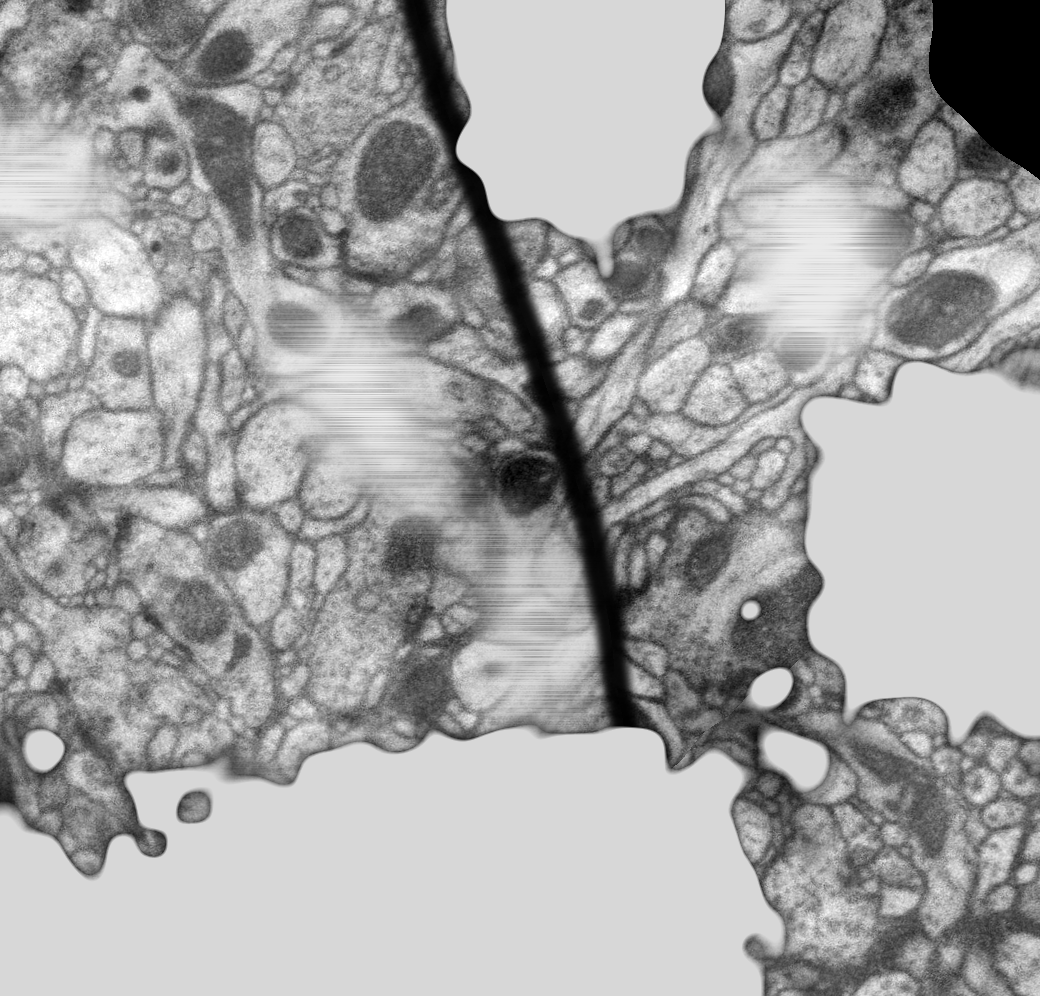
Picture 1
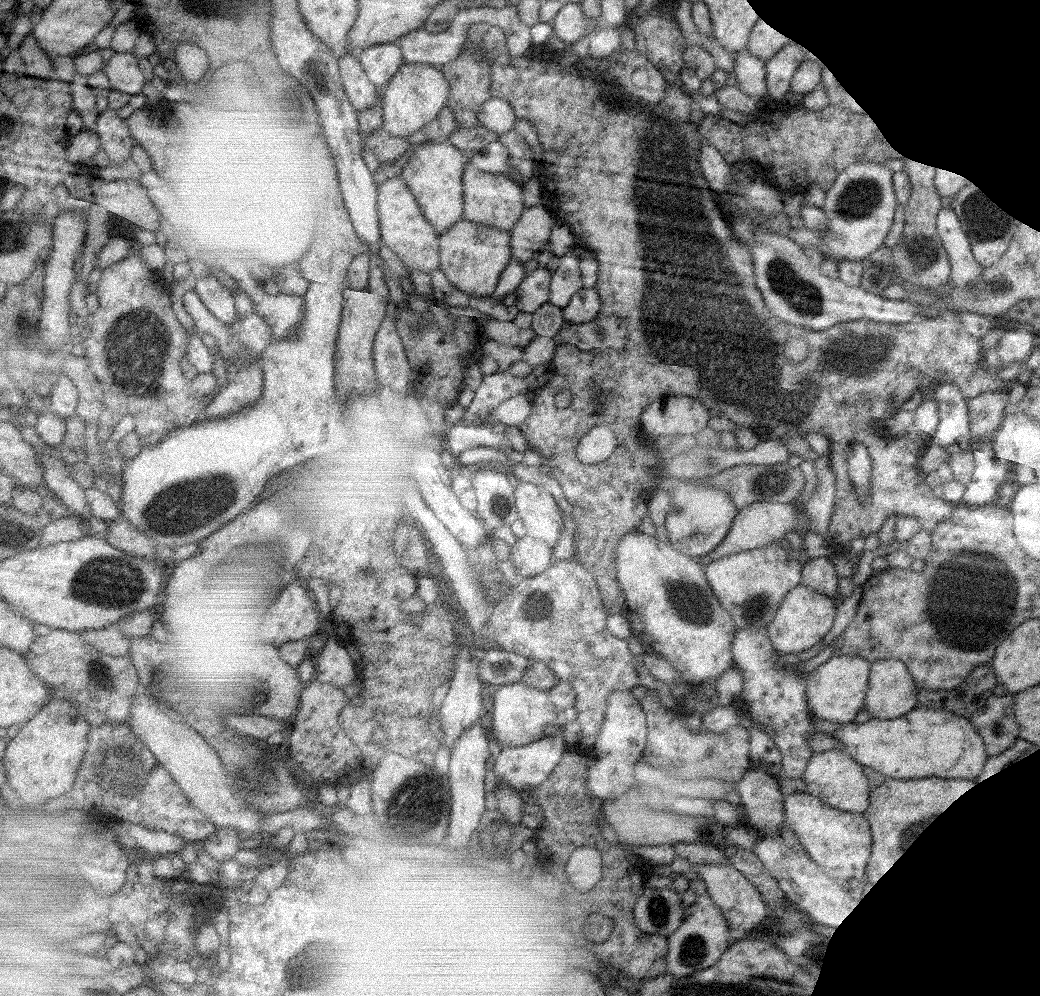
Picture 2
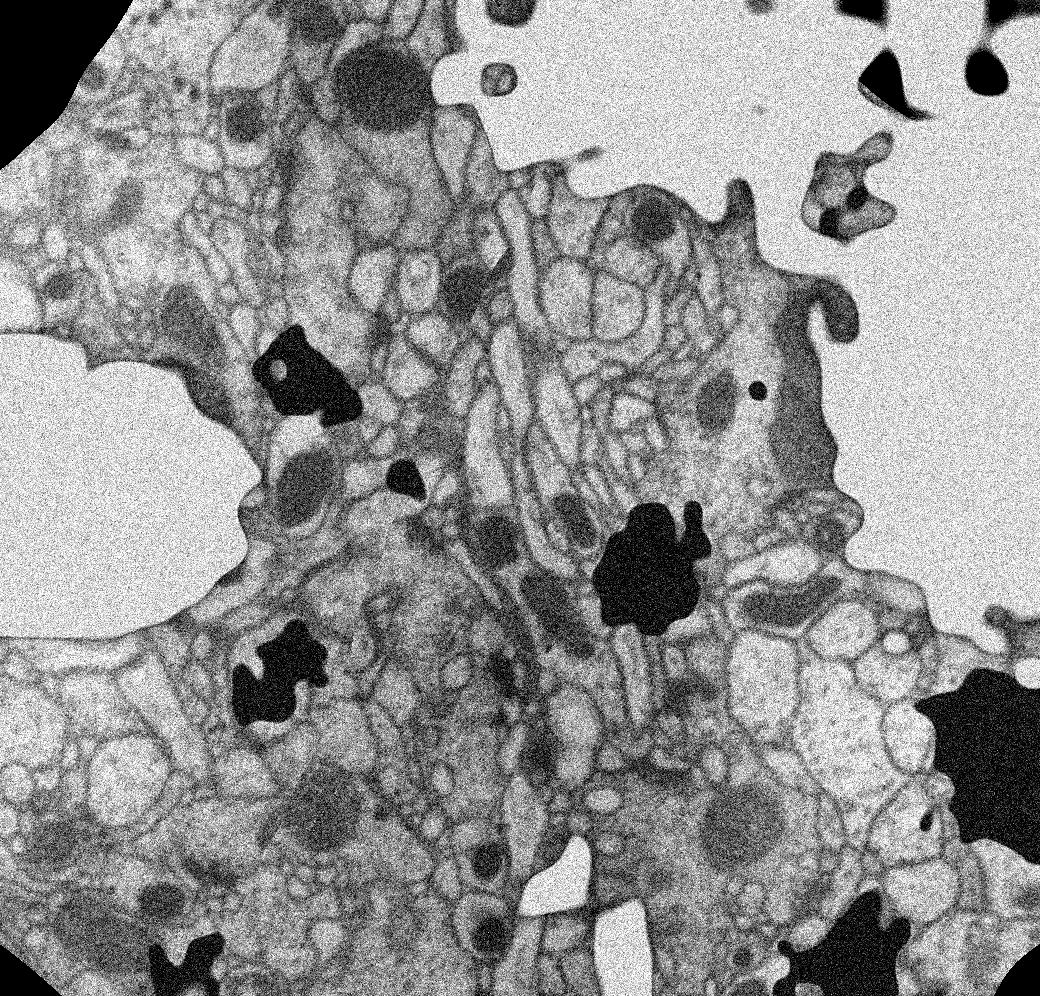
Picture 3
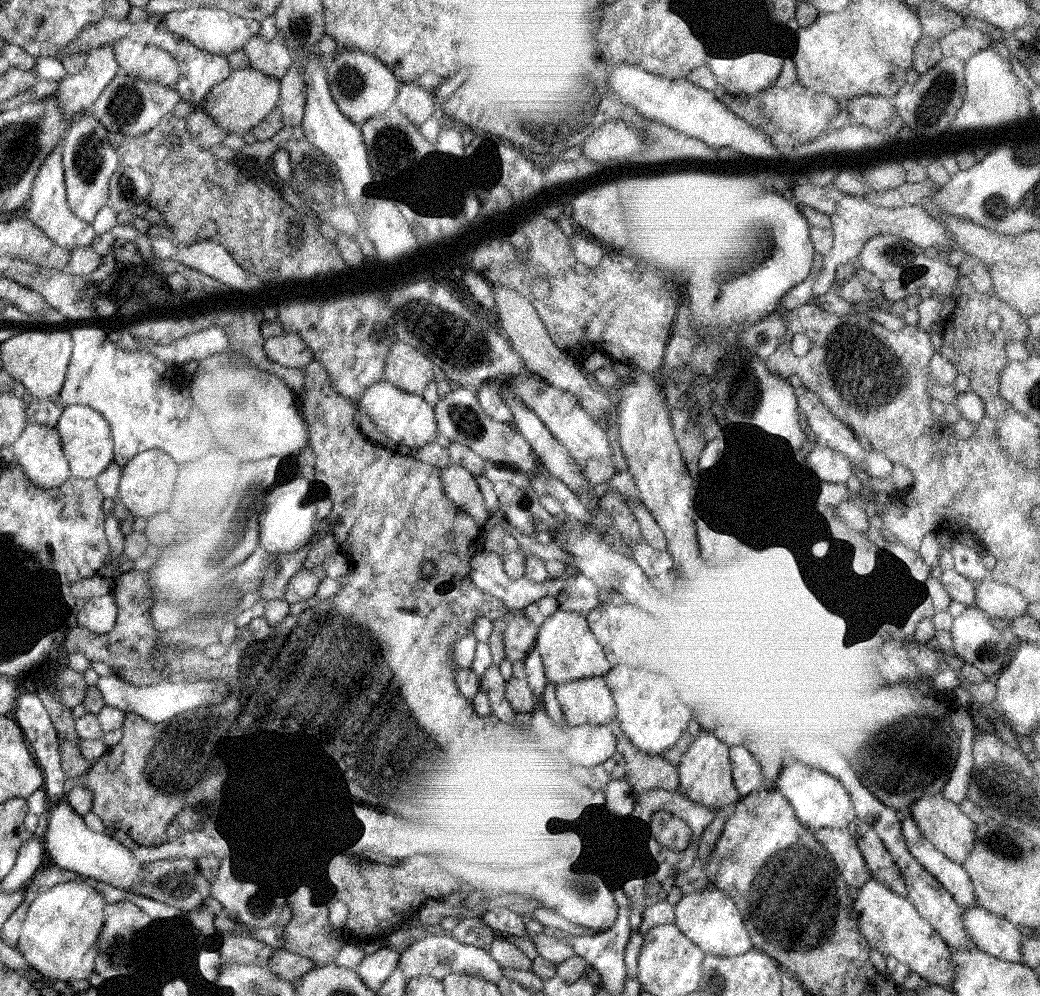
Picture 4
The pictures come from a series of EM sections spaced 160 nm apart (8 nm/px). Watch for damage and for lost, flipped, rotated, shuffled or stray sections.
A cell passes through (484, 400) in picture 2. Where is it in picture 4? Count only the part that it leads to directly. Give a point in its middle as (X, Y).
(484, 571)

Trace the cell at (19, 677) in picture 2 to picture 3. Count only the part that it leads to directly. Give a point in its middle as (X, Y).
(0, 723)

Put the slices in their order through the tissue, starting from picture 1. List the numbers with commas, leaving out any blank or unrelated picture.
1, 3, 4, 2

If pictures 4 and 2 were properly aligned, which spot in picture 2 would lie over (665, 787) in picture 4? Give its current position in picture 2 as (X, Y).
(462, 94)

